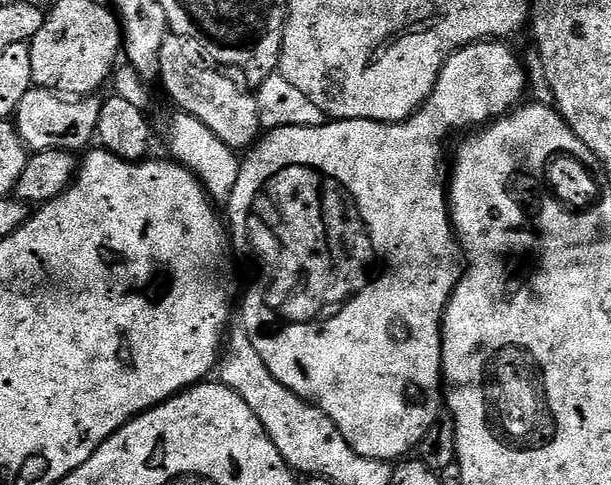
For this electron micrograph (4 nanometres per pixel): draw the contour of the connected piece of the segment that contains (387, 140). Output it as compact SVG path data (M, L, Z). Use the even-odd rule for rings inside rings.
M479 40L476 44L469 44L460 49L459 52L452 53L446 60L445 66L442 67L442 73L438 76L438 81L434 84L432 94L423 102L422 107L410 117L409 120L402 121L401 124L381 124L375 120L355 120L353 118L338 118L333 122L322 124L319 128L271 128L257 141L252 148L245 153L241 161L238 177L236 178L236 190L232 190L232 198L228 205L230 211L230 220L228 216L228 232L232 237L232 248L238 252L250 252L254 259L254 268L258 271L258 277L254 280L254 285L246 292L246 301L242 304L242 324L241 327L248 334L252 346L256 346L256 354L268 366L268 370L288 390L292 390L297 396L308 401L309 404L315 404L328 418L332 418L334 425L344 434L348 446L356 450L364 458L373 460L397 461L399 458L406 458L411 455L410 452L421 445L423 438L428 434L428 430L438 421L440 413L444 408L444 377L442 374L442 316L446 313L446 304L450 301L450 295L454 293L454 287L464 275L464 260L460 255L460 245L454 235L454 225L450 223L450 209L448 207L448 152L442 149L442 140L449 138L453 132L465 133L467 130L477 130L500 117L505 116L507 112L513 112L515 108L523 103L522 95L526 92L526 72L522 69L522 64L518 61L518 56L509 48L509 43L493 40Z

